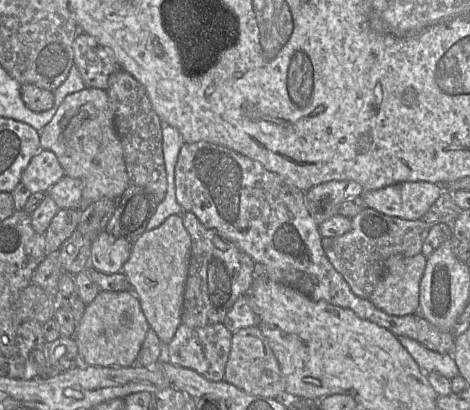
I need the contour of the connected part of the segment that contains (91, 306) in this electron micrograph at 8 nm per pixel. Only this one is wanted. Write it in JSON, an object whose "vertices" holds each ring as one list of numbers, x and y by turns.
{"vertices":[[100,291,96,298,86,305,84,314,77,324,74,339,76,340,81,365,99,367,133,366,145,340,150,326,142,311,139,299,133,291]]}

